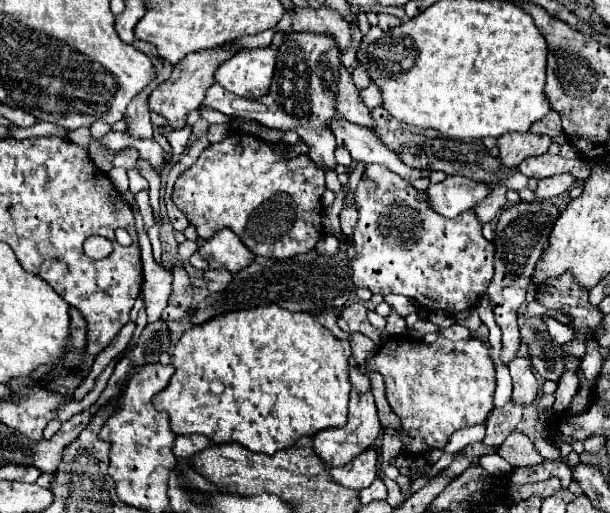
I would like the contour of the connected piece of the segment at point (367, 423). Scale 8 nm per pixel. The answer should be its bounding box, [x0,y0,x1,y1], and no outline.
[313,391,381,467]

